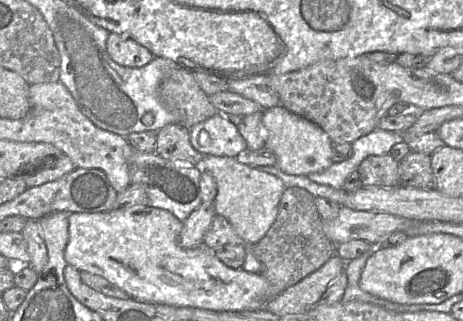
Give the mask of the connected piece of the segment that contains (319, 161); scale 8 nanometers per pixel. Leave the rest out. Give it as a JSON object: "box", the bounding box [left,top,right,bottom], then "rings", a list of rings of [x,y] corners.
{"box":[263,105,334,175],"rings":[[[278,105],[263,111],[263,124],[267,139],[265,146],[275,154],[276,165],[284,173],[308,175],[322,172],[334,163],[333,142],[327,133],[313,122]]]}

